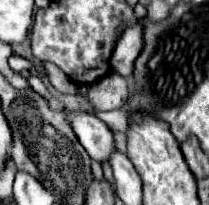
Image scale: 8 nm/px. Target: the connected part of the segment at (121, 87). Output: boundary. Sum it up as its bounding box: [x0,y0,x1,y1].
[88,75,130,111]

